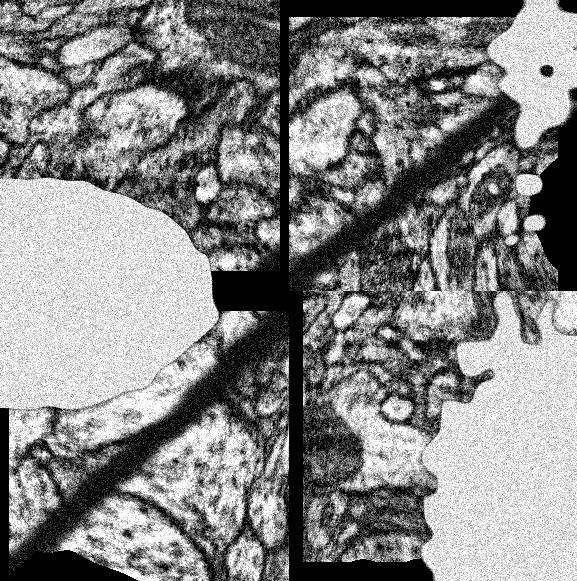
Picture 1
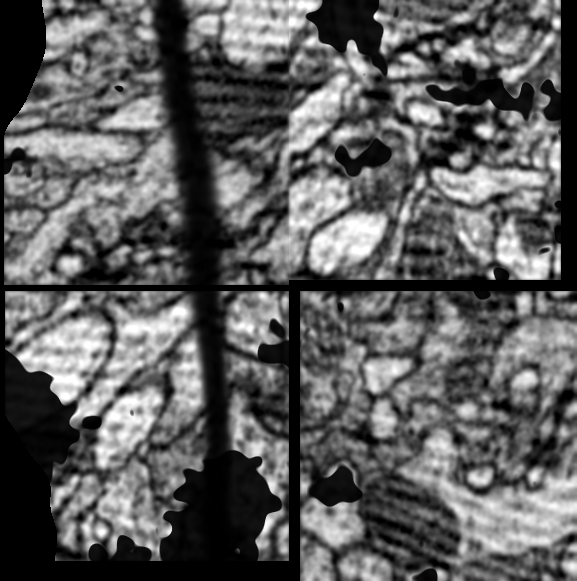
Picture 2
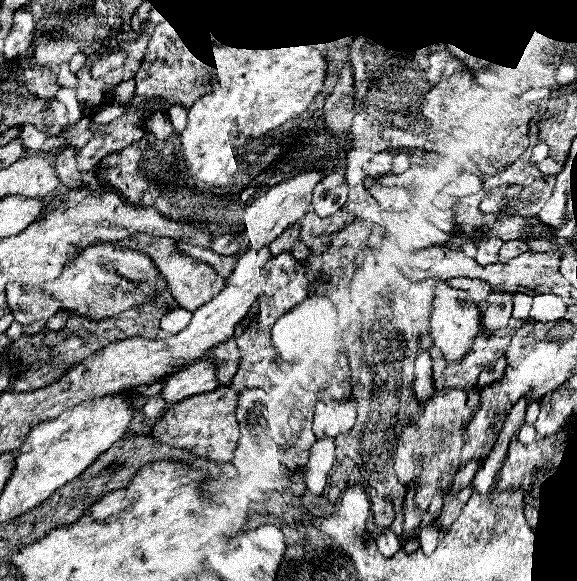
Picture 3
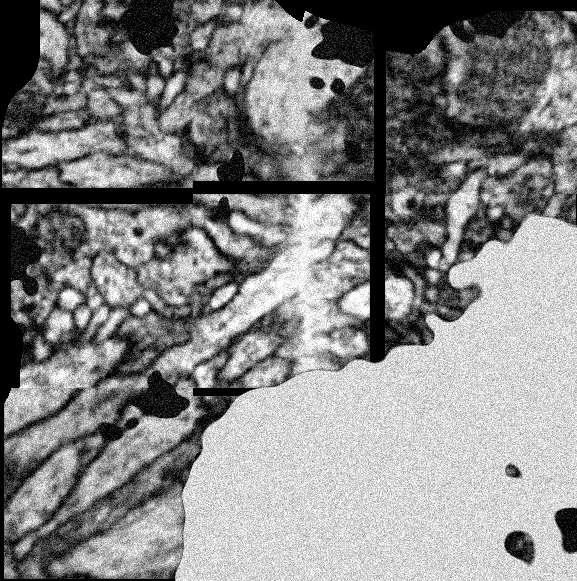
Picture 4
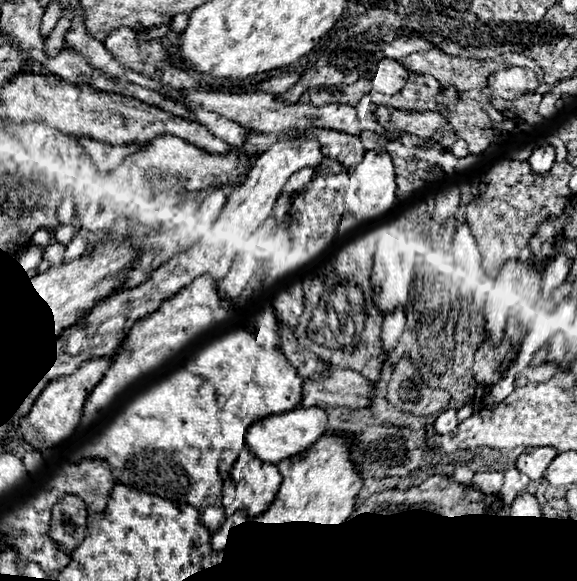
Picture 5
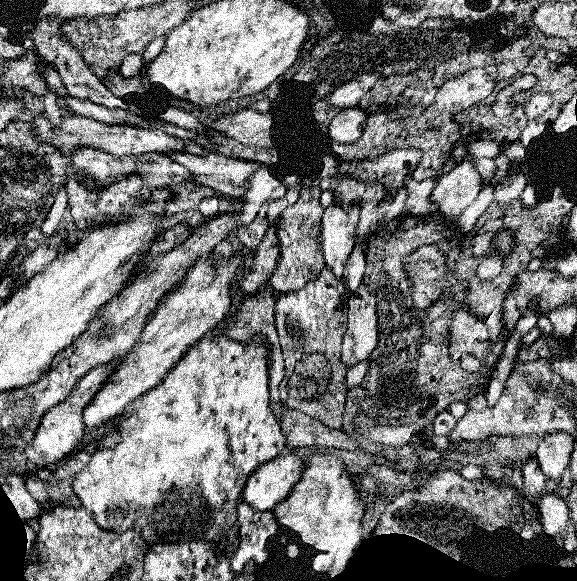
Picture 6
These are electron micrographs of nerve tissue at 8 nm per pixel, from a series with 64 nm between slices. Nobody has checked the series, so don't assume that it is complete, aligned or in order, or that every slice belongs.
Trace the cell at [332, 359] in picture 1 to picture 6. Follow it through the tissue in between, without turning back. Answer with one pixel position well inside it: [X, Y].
[356, 375]

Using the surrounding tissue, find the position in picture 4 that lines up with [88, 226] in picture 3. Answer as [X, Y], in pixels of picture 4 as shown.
[175, 213]

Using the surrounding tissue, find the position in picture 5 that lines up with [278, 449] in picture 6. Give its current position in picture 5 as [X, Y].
[296, 400]

